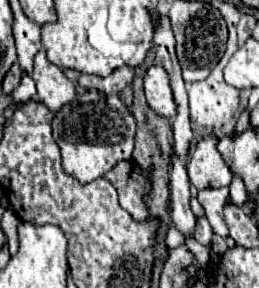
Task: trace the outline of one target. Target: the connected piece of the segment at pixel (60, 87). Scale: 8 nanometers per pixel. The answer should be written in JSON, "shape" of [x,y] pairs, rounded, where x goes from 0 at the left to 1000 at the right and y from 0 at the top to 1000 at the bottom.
{"shape":[[[162,167],[131,201],[131,285],[147,306],[139,340],[178,361],[201,389],[224,389],[247,361],[278,354],[293,333],[286,292],[255,271],[255,257],[185,215],[178,174]]]}

